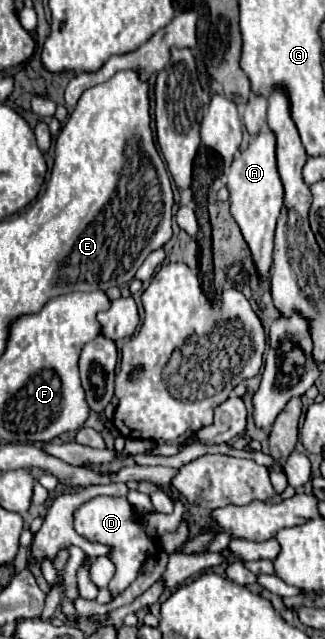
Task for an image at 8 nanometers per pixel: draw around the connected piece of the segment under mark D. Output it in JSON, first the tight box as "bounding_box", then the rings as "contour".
{"bounding_box":[74,496,158,596],"contour":[[[98,496],[86,504],[82,504],[74,514],[74,528],[80,536],[84,536],[88,542],[104,544],[110,548],[108,558],[116,566],[116,574],[112,582],[108,584],[110,592],[118,596],[122,590],[126,590],[138,576],[138,570],[146,564],[146,560],[158,552],[156,538],[148,536],[144,530],[142,520],[132,520],[134,510],[128,504],[126,498],[112,498],[112,496]]]}

